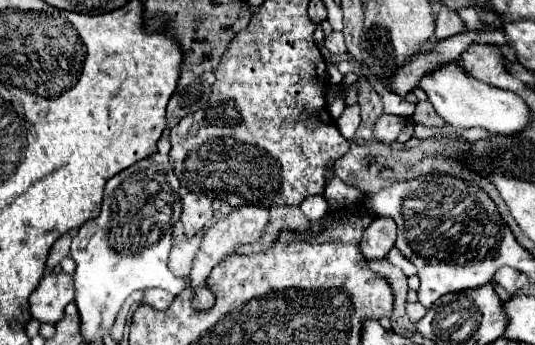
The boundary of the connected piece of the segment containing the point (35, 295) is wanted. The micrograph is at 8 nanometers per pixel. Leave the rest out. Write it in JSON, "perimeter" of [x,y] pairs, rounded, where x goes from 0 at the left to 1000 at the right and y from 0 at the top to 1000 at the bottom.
{"perimeter":[[[92,791],[54,861],[58,913],[77,936],[107,936],[118,925],[121,884],[136,872],[136,814],[125,791]]]}

